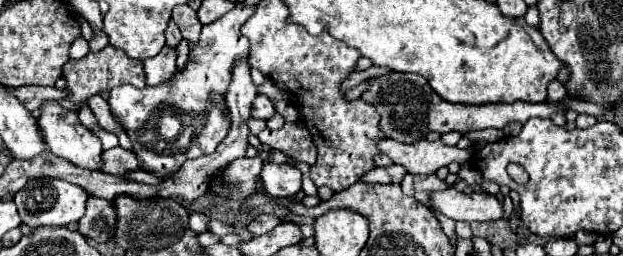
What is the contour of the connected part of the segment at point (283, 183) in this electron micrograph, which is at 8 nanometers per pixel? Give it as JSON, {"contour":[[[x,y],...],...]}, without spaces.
{"contour":[[[266,163],[262,167],[262,187],[270,197],[296,195],[302,187],[302,173],[288,163]]]}

